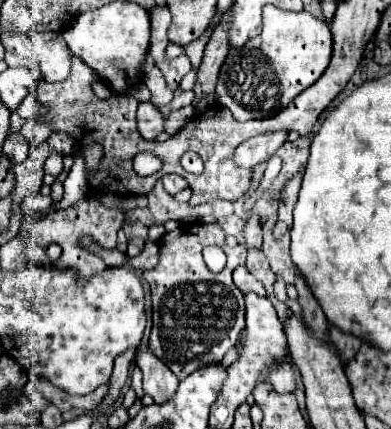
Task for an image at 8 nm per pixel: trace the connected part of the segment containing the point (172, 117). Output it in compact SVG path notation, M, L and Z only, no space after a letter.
M182 107L182 109L174 111L174 113L170 113L168 119L166 119L166 129L164 129L164 131L166 131L168 135L178 133L178 131L194 117L194 113L196 113L194 107Z

